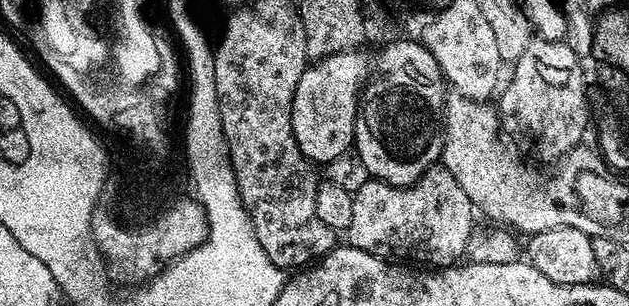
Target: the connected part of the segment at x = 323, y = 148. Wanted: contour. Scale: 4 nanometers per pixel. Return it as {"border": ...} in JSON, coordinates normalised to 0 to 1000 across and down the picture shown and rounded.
{"border":[[[550,160],[533,186],[515,186],[506,206],[490,209],[488,229],[479,245],[479,271],[472,271],[463,353],[463,399],[466,441],[479,493],[494,529],[528,526],[536,520],[536,507],[560,484],[564,454],[564,379],[571,359],[571,320],[585,225],[587,186],[583,199],[577,167]]]}

